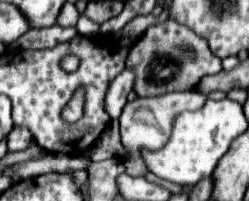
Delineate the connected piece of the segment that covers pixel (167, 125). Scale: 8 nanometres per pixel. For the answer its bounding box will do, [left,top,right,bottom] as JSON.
[120,92,206,176]

